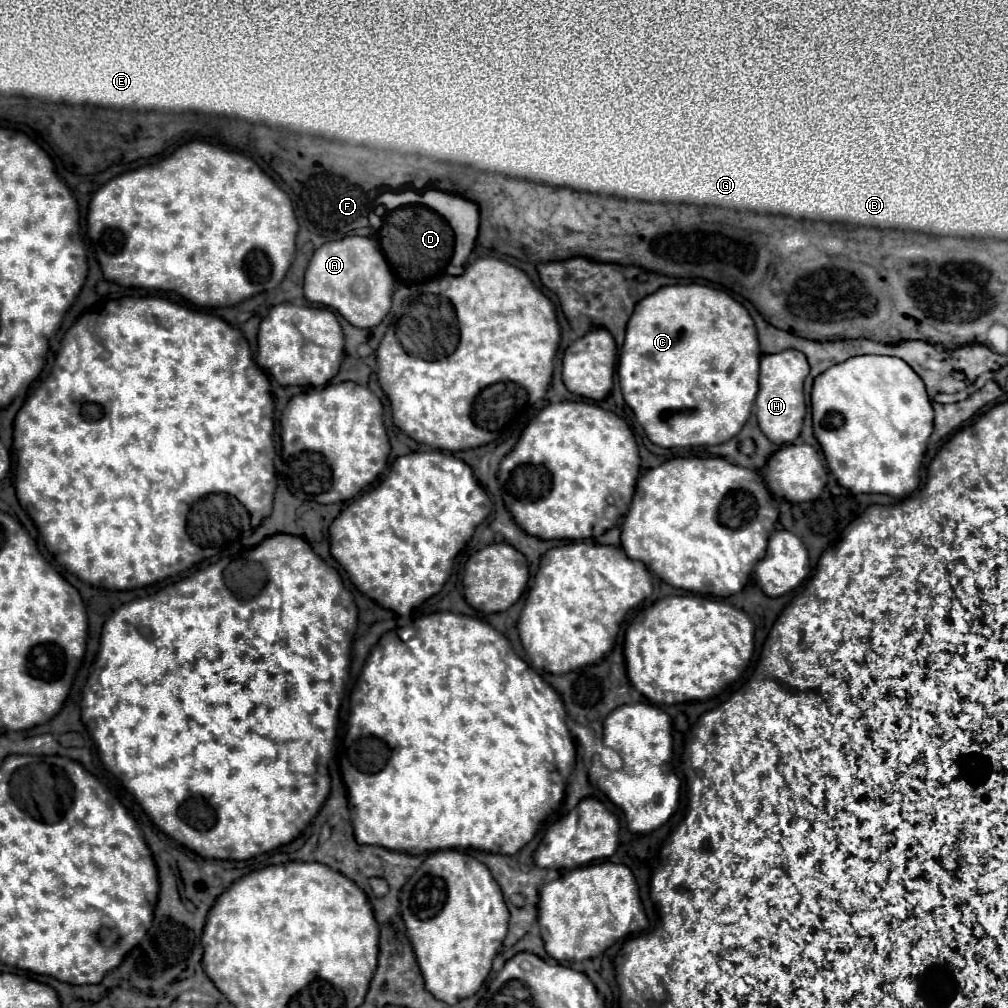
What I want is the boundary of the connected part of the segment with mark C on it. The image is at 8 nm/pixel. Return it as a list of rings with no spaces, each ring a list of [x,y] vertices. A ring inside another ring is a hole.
[[[669,285],[635,305],[619,352],[617,375],[623,399],[633,409],[649,441],[667,449],[721,445],[735,437],[751,415],[759,389],[759,357],[757,329],[741,303],[707,285]]]

